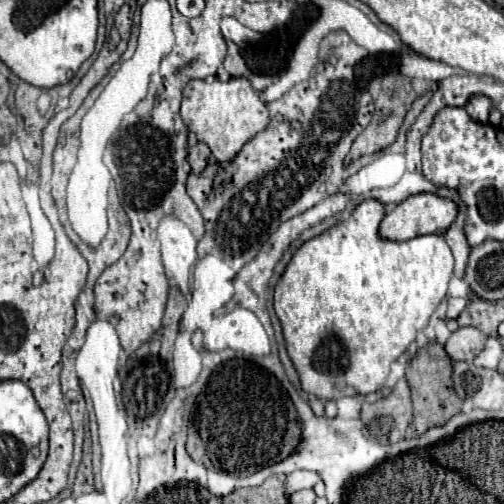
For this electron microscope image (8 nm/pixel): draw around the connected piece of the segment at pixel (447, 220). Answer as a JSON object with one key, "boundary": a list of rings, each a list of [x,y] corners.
{"boundary":[[[415,194],[385,214],[385,218],[379,224],[379,236],[385,240],[411,240],[423,234],[443,234],[455,220],[455,216],[457,216],[455,202],[439,198],[435,194]]]}

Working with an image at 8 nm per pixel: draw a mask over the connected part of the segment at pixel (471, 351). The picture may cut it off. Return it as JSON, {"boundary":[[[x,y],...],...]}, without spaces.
{"boundary":[[[465,326],[455,330],[449,340],[445,342],[445,352],[451,356],[451,360],[463,360],[463,362],[473,362],[481,348],[485,346],[485,336],[473,328]]]}

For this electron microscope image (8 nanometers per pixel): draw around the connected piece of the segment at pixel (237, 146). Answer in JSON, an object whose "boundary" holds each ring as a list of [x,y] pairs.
{"boundary":[[[211,76],[205,80],[191,80],[183,90],[181,118],[191,132],[197,134],[199,142],[205,142],[217,162],[227,162],[269,124],[269,110],[259,94],[253,90],[247,78],[231,78],[221,82]]]}

